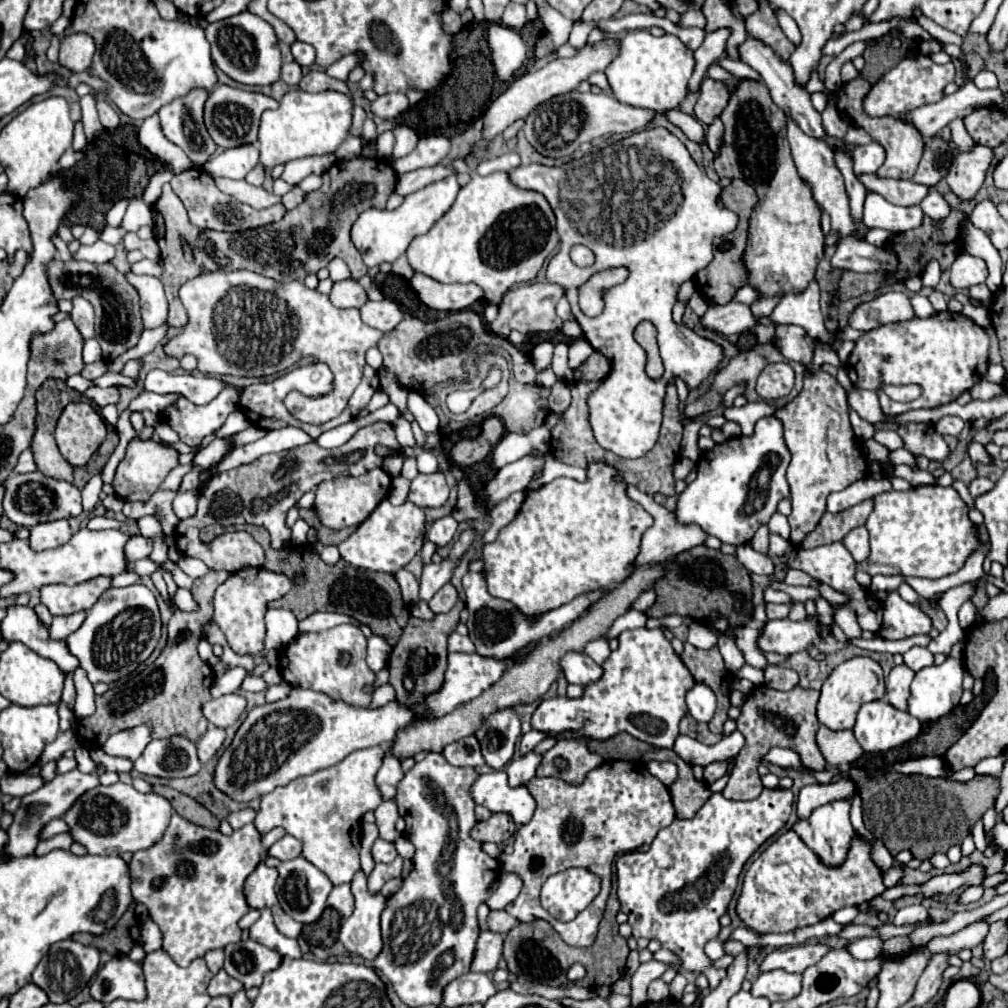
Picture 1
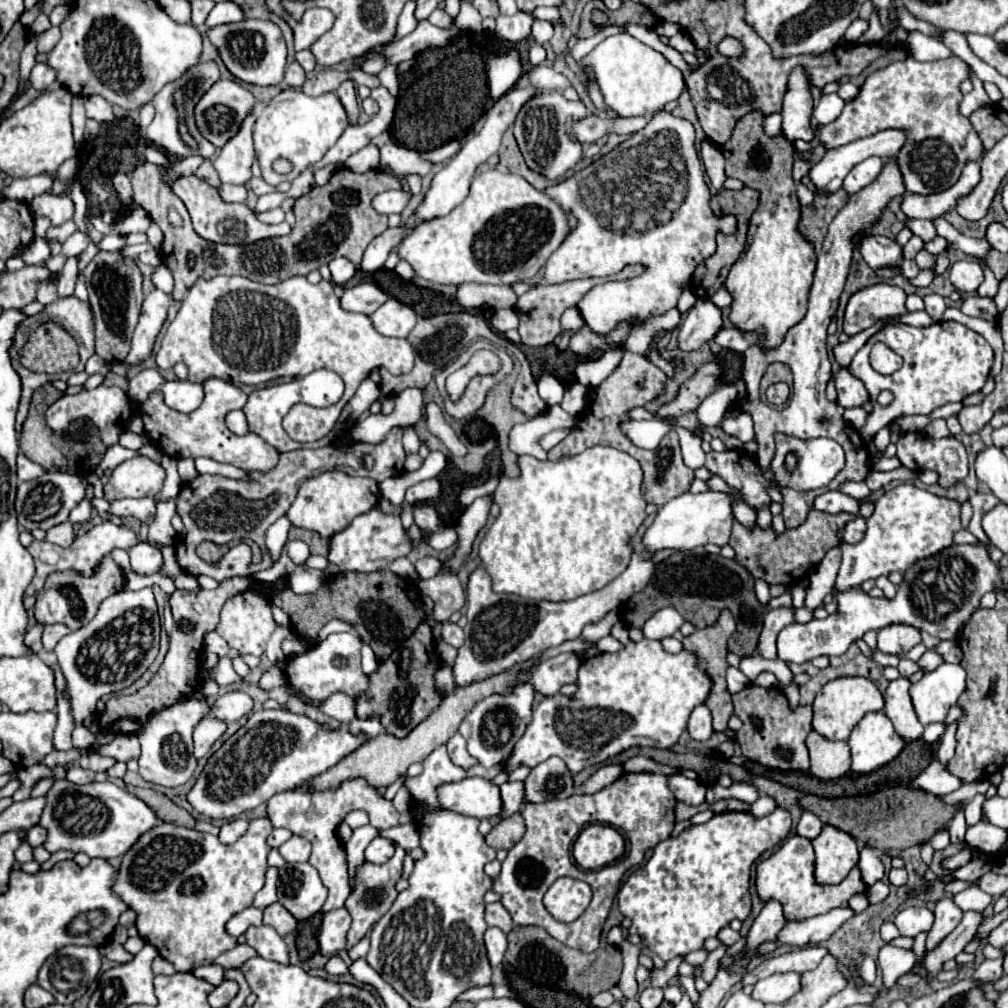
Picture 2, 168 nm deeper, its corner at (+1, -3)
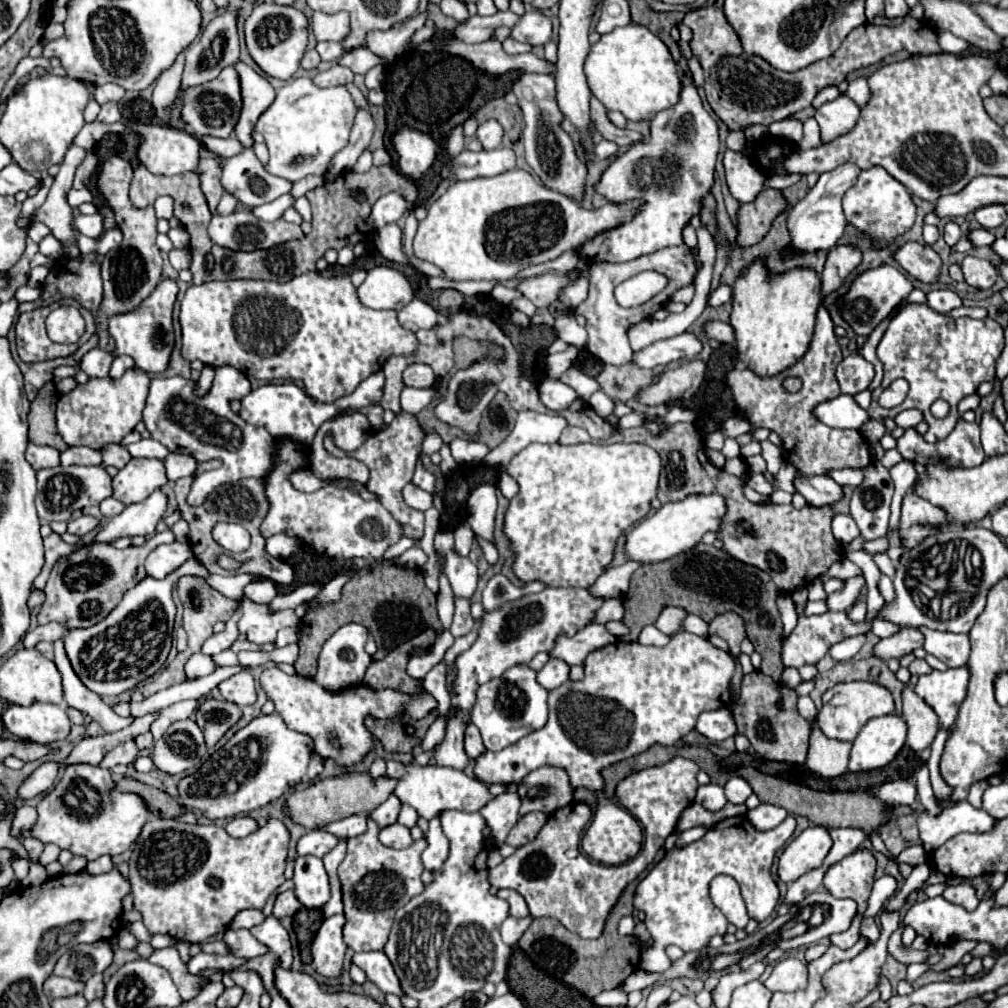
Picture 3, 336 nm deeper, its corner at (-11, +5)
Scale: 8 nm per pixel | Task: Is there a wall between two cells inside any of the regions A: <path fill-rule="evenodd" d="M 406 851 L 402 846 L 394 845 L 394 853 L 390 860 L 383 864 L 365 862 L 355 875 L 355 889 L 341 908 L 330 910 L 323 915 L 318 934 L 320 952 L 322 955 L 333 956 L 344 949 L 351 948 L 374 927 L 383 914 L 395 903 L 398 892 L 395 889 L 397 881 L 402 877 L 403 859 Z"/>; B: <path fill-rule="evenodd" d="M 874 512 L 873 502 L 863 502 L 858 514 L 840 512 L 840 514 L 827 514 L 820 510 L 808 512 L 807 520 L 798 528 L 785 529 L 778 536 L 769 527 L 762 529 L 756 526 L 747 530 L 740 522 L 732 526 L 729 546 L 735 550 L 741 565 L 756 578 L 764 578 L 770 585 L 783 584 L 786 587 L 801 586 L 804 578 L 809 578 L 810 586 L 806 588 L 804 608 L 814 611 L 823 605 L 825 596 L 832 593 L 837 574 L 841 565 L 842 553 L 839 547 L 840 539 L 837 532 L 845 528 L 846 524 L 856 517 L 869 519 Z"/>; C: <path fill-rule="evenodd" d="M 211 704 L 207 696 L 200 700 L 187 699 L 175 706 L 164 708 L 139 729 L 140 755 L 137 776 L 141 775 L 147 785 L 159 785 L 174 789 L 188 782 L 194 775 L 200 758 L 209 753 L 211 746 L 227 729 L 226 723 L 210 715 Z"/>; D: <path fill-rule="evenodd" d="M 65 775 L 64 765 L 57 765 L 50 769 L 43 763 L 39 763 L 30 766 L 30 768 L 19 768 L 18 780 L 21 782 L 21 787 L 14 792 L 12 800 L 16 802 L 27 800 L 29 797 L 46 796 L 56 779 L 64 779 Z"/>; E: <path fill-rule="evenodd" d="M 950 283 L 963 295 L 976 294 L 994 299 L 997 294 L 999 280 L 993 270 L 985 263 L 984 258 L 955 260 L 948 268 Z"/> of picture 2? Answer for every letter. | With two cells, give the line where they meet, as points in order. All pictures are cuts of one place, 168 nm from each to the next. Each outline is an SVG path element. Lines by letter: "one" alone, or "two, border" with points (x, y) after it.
A: two, border (344, 905), (351, 916), (351, 923), (346, 934), (346, 948)
B: two, border (837, 547), (831, 548), (822, 557), (808, 574), (808, 577)
C: two, border (209, 715), (207, 714), (194, 727), (191, 734), (193, 755), (197, 759)
D: two, border (56, 778), (53, 775), (41, 778), (31, 789), (30, 796)
E: two, border (976, 258), (982, 269), (983, 279), (976, 288), (975, 293)

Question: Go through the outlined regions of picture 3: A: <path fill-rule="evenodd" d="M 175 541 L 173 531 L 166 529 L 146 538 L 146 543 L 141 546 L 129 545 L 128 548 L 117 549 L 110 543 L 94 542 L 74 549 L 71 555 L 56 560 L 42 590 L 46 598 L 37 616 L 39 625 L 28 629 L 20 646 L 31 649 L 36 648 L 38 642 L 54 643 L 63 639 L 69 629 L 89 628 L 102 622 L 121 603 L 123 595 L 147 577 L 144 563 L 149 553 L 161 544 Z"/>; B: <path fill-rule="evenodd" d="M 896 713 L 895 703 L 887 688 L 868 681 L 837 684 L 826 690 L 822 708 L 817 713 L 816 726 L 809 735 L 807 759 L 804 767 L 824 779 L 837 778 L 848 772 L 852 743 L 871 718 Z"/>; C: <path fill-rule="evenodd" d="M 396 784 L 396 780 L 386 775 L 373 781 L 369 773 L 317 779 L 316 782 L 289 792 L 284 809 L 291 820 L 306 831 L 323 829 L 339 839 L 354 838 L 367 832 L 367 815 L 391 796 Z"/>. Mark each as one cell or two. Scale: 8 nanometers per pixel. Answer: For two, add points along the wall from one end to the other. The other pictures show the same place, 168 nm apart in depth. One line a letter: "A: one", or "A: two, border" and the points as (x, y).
A: two, border (39, 625), (50, 621), (58, 621), (64, 623), (69, 628)
B: two, border (816, 726), (832, 739), (852, 742)
C: two, border (366, 815), (364, 813), (355, 813), (343, 819), (327, 823), (321, 828)

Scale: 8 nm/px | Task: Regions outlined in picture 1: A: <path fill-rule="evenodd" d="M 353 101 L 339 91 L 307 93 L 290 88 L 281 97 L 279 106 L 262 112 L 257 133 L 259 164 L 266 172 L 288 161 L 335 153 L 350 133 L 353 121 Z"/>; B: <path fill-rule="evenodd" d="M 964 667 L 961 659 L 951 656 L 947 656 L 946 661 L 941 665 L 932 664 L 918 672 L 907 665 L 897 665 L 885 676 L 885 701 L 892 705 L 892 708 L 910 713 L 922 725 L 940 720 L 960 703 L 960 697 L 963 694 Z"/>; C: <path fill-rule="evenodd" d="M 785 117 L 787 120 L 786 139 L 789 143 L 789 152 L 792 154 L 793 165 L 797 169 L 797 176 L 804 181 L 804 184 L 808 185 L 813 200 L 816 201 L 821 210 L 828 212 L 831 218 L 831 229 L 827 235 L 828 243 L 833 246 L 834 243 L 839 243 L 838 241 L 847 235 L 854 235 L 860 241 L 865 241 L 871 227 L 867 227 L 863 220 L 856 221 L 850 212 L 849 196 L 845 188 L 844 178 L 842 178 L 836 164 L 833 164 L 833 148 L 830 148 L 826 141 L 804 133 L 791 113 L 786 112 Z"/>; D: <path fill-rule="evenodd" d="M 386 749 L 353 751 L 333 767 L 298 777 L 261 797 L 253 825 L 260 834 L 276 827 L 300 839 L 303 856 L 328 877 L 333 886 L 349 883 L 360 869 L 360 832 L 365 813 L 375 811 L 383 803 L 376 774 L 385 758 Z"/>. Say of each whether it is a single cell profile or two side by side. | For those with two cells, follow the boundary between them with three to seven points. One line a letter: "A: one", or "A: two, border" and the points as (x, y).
A: one
B: two, border (915, 672), (906, 701), (907, 711)
C: one
D: one

